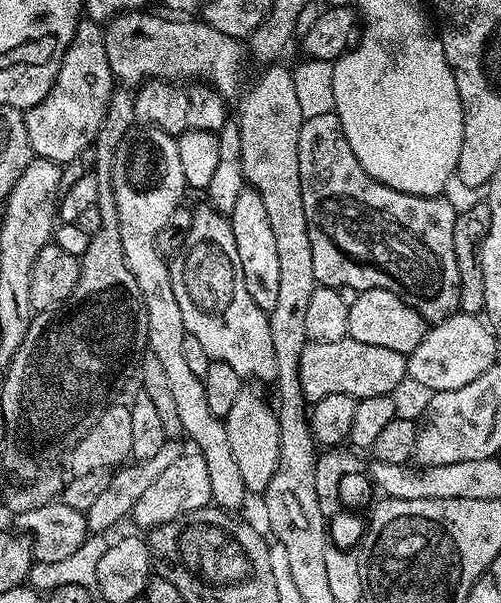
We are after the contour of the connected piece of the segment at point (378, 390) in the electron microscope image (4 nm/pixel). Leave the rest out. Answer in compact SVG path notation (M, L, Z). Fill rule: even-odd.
M350 336L333 340L330 344L307 341L299 365L303 397L314 404L330 394L344 394L357 399L394 395L395 389L407 378L407 354L394 350L393 346L361 344L361 340Z

